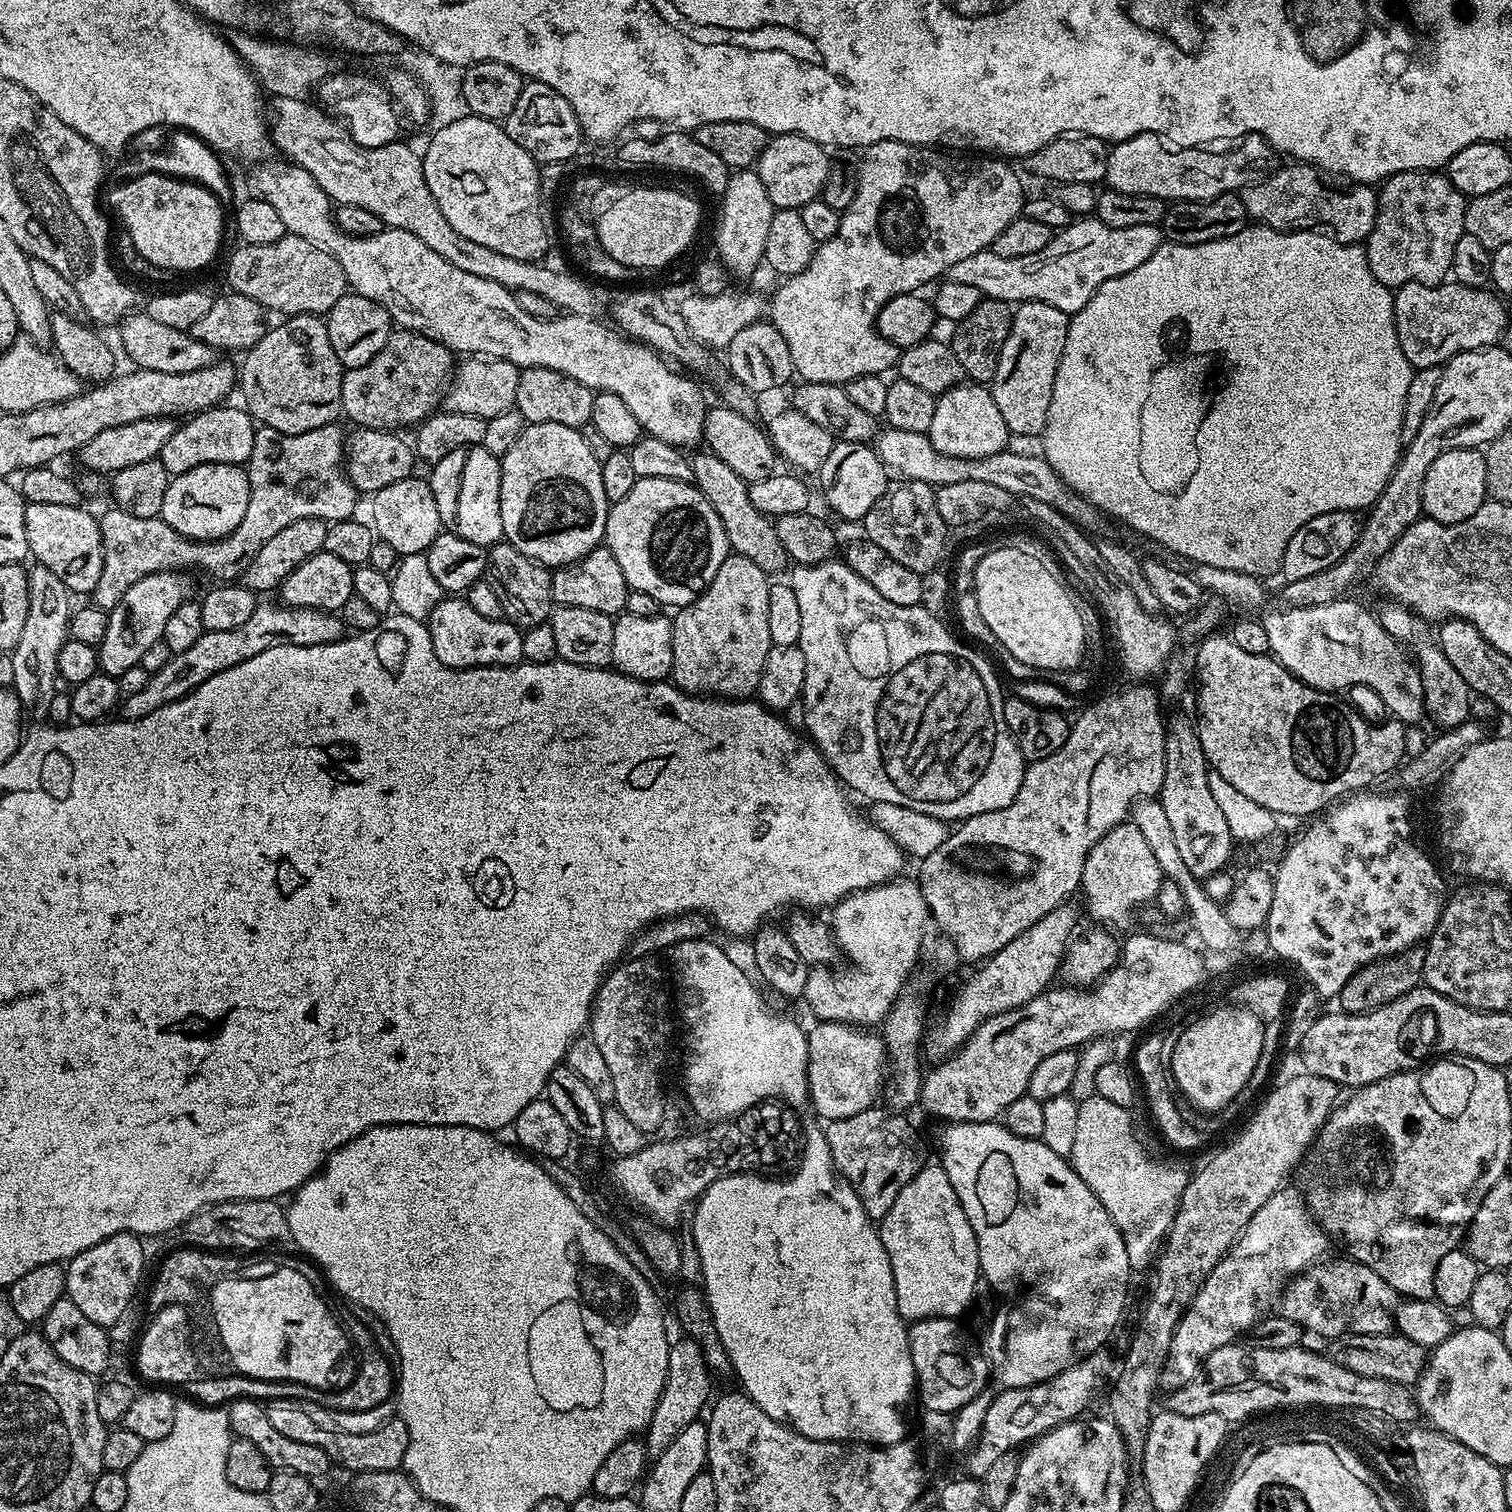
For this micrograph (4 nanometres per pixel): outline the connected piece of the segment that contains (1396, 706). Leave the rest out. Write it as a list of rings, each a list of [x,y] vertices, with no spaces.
[[[1345,598],[1327,603],[1326,606],[1294,607],[1282,606],[1261,617],[1261,624],[1270,641],[1269,651],[1288,672],[1304,684],[1320,692],[1339,693],[1352,686],[1366,686],[1372,690],[1381,702],[1391,711],[1395,719],[1411,726],[1425,717],[1422,680],[1416,664],[1406,660],[1401,643],[1393,639],[1371,612],[1353,598]]]

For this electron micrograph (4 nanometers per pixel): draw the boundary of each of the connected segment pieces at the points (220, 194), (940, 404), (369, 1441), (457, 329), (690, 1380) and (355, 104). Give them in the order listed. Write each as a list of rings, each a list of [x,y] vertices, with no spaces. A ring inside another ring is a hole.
[[[183,130],[173,136],[175,137],[166,150],[142,148],[118,163],[113,169],[111,167],[106,178],[107,185],[113,188],[126,180],[144,177],[150,173],[162,173],[176,179],[189,180],[192,183],[200,184],[207,188],[209,192],[215,194],[217,200],[226,202],[226,199],[230,196],[230,184],[220,162],[221,157],[215,152],[215,149],[201,140],[199,136]]]
[[[961,382],[936,397],[934,419],[926,433],[934,450],[954,458],[986,458],[1009,447],[1010,433],[1002,413],[994,403],[991,391],[975,382]]]
[[[270,1400],[266,1404],[266,1418],[276,1427],[285,1438],[298,1442],[307,1442],[310,1446],[318,1446],[318,1450],[326,1450],[333,1465],[341,1464],[349,1468],[349,1473],[357,1472],[394,1472],[404,1467],[406,1446],[410,1446],[410,1430],[406,1430],[406,1422],[399,1418],[384,1420],[377,1428],[369,1432],[335,1432],[324,1424],[312,1420],[307,1407],[291,1400]]]
[[[285,163],[285,168],[260,168],[264,166],[256,166],[252,173],[248,176],[248,188],[253,197],[258,200],[270,202],[270,206],[274,206],[274,210],[278,210],[278,215],[281,216],[284,223],[285,233],[297,236],[298,238],[306,238],[306,242],[310,242],[314,246],[318,246],[318,250],[326,250],[326,254],[330,254],[342,266],[342,270],[348,279],[348,288],[353,292],[357,292],[360,296],[370,298],[374,302],[378,302],[385,310],[392,315],[393,321],[401,329],[410,332],[420,332],[426,338],[430,338],[434,342],[438,342],[442,346],[452,349],[453,353],[468,352],[464,354],[475,354],[480,358],[491,358],[493,360],[505,360],[516,365],[517,368],[523,370],[525,368],[549,368],[550,370],[558,370],[562,374],[566,374],[570,378],[574,378],[578,382],[582,382],[582,386],[591,388],[593,393],[609,392],[610,394],[618,394],[622,398],[622,402],[626,402],[628,409],[634,414],[634,418],[638,418],[641,429],[647,435],[654,438],[662,438],[662,442],[670,442],[674,447],[681,450],[695,449],[704,438],[704,417],[706,415],[706,403],[704,404],[704,396],[700,393],[698,385],[687,380],[683,376],[683,371],[677,370],[667,359],[664,359],[659,353],[653,351],[648,345],[637,342],[635,339],[625,338],[615,327],[607,328],[604,324],[599,324],[596,318],[592,316],[574,316],[571,314],[558,314],[553,320],[543,320],[542,318],[533,318],[530,314],[526,314],[526,310],[522,310],[522,306],[518,306],[516,301],[516,293],[508,291],[507,288],[498,286],[498,282],[490,282],[488,278],[478,278],[478,274],[470,274],[467,270],[458,270],[458,266],[454,266],[454,262],[446,262],[446,258],[442,258],[442,254],[434,254],[434,250],[430,250],[430,246],[426,246],[426,242],[422,242],[422,238],[414,238],[414,234],[410,234],[406,230],[398,230],[397,228],[385,227],[384,231],[374,234],[373,236],[347,236],[341,228],[336,227],[336,218],[334,215],[333,201],[329,200],[326,190],[322,190],[322,186],[318,186],[318,182],[314,182],[314,178],[306,170],[297,168],[295,164]]]
[[[680,1338],[677,1344],[675,1341],[669,1347],[666,1382],[662,1386],[662,1394],[654,1406],[650,1422],[642,1436],[649,1457],[660,1456],[662,1450],[666,1450],[666,1446],[670,1446],[670,1442],[674,1442],[674,1438],[678,1438],[678,1434],[682,1430],[686,1430],[686,1426],[697,1423],[701,1419],[702,1413],[709,1403],[708,1391],[711,1390],[712,1383],[714,1383],[713,1377],[704,1364],[698,1342]],[[704,1403],[706,1403],[705,1408]],[[700,1411],[702,1411],[701,1416]]]
[[[356,72],[346,74],[333,73],[322,84],[325,92],[336,96],[334,100],[335,115],[342,121],[348,136],[358,146],[377,148],[393,143],[400,132],[401,113],[398,105],[388,93],[387,87],[368,76],[359,76]]]

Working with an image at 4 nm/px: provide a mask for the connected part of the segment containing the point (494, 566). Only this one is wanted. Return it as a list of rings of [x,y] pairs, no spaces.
[[[501,542],[488,548],[488,585],[494,589],[498,602],[502,602],[504,619],[523,630],[549,623],[552,609],[552,572],[537,560],[530,559],[513,544]]]

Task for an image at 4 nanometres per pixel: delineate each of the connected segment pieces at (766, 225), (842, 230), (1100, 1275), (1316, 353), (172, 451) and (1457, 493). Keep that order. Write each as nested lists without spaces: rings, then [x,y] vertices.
[[[736,170],[729,175],[728,185],[722,194],[724,200],[720,204],[720,225],[716,228],[716,248],[719,259],[733,277],[748,276],[756,267],[761,267],[766,250],[766,234],[770,230],[770,218],[774,211],[770,198],[766,194],[766,186],[762,186],[762,178],[754,170]]]
[[[880,140],[863,156],[864,161],[858,164],[854,202],[841,215],[838,234],[817,247],[802,274],[787,277],[772,300],[770,296],[770,323],[786,338],[793,373],[801,381],[843,386],[866,374],[878,376],[887,373],[887,368],[895,369],[901,349],[882,338],[876,328],[882,306],[907,292],[919,293],[923,284],[939,281],[954,262],[991,249],[998,234],[1024,211],[1024,188],[1003,159],[959,160],[959,155],[948,155],[932,146],[897,140]]]
[[[989,1122],[987,1124],[948,1124],[945,1132],[940,1136],[940,1157],[939,1163],[946,1170],[946,1174],[950,1178],[950,1186],[954,1186],[954,1194],[958,1194],[958,1202],[962,1202],[962,1210],[966,1210],[966,1218],[970,1218],[970,1226],[976,1235],[978,1242],[978,1258],[980,1259],[980,1274],[983,1283],[989,1284],[996,1291],[996,1296],[1000,1299],[1000,1305],[996,1308],[996,1317],[992,1320],[992,1329],[988,1332],[988,1348],[986,1347],[986,1356],[990,1361],[990,1372],[1000,1383],[1001,1389],[1006,1388],[1025,1388],[1026,1386],[1034,1386],[1038,1382],[1046,1382],[1050,1378],[1054,1378],[1054,1374],[1062,1374],[1062,1370],[1066,1370],[1070,1366],[1074,1366],[1085,1356],[1091,1356],[1101,1351],[1100,1347],[1108,1340],[1108,1335],[1115,1330],[1120,1324],[1120,1315],[1124,1312],[1124,1303],[1128,1300],[1128,1276],[1133,1275],[1130,1261],[1126,1254],[1126,1245],[1123,1242],[1122,1234],[1119,1233],[1118,1226],[1113,1222],[1110,1214],[1106,1214],[1106,1206],[1102,1206],[1102,1202],[1098,1202],[1098,1198],[1094,1194],[1094,1190],[1090,1190],[1090,1186],[1086,1186],[1086,1182],[1082,1182],[1082,1178],[1078,1178],[1078,1174],[1072,1169],[1071,1163],[1065,1157],[1054,1154],[1054,1150],[1050,1150],[1050,1146],[1046,1146],[1041,1139],[1032,1139],[1030,1137],[1019,1137],[1014,1134],[1003,1123]]]
[[[1253,223],[1243,228],[1230,238],[1218,238],[1214,242],[1201,244],[1174,244],[1165,242],[1142,266],[1134,266],[1127,274],[1118,274],[1118,278],[1110,278],[1110,282],[1102,282],[1098,290],[1082,306],[1082,310],[1071,313],[1066,334],[1066,346],[1062,350],[1062,358],[1058,362],[1058,374],[1054,378],[1054,394],[1048,411],[1048,421],[1042,433],[1044,449],[1042,455],[1050,467],[1058,473],[1079,496],[1089,500],[1095,508],[1107,514],[1113,521],[1121,520],[1128,528],[1133,528],[1140,536],[1177,552],[1180,556],[1192,560],[1193,565],[1221,567],[1226,571],[1238,571],[1254,577],[1264,577],[1274,572],[1280,572],[1280,559],[1286,554],[1286,546],[1290,538],[1302,525],[1310,522],[1318,514],[1331,512],[1356,512],[1367,510],[1375,504],[1382,494],[1386,482],[1396,469],[1402,451],[1400,435],[1404,429],[1404,411],[1406,410],[1406,390],[1410,390],[1410,378],[1413,374],[1412,363],[1402,354],[1402,346],[1398,346],[1398,330],[1394,322],[1393,289],[1386,287],[1378,278],[1374,278],[1374,270],[1370,270],[1367,251],[1359,244],[1343,244],[1333,236],[1324,236],[1321,232],[1311,230],[1281,230],[1265,228],[1264,225]]]
[[[217,406],[207,408],[205,412],[197,412],[185,419],[181,426],[173,427],[170,438],[166,438],[166,446],[162,446],[158,459],[166,466],[169,477],[186,474],[194,466],[207,464],[239,464],[247,465],[250,454],[254,450],[254,438],[257,425],[253,417],[243,407],[228,408]]]
[[[1455,448],[1446,450],[1446,454],[1438,454],[1434,458],[1434,466],[1426,470],[1426,482],[1422,486],[1423,515],[1430,520],[1437,520],[1443,524],[1463,524],[1470,514],[1474,514],[1484,505],[1488,496],[1488,483],[1486,482],[1486,462],[1484,452],[1474,448]]]

